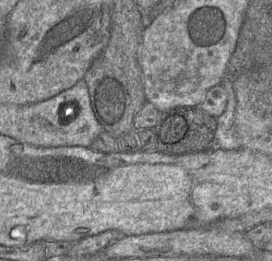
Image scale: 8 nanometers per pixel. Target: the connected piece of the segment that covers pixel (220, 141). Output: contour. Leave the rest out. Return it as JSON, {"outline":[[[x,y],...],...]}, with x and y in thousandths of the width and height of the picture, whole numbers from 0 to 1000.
{"outline":[[[838,287],[813,318],[835,352],[831,414],[798,448],[798,490],[779,536],[776,575],[868,575],[890,563],[886,533],[864,498],[868,364],[857,333],[857,295]]]}

